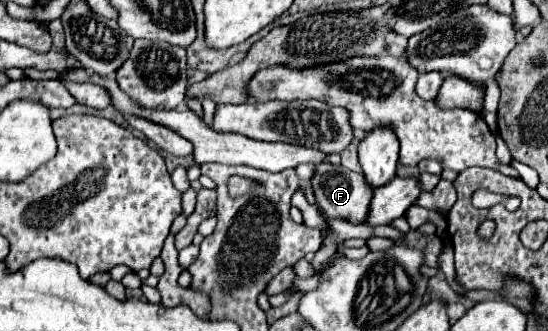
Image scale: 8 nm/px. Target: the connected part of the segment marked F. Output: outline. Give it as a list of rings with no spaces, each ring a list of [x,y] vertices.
[[[322,161],[320,165],[316,165],[316,171],[310,179],[310,185],[312,185],[314,197],[316,197],[316,205],[326,217],[342,217],[350,223],[362,223],[366,219],[372,189],[364,183],[362,173],[350,171],[342,165],[332,165],[328,161]]]

